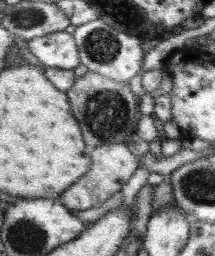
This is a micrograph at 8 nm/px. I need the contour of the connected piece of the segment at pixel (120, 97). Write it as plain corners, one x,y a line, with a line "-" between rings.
88,71
82,77
76,76
74,84
65,93
88,149
114,143
127,143
130,136
135,134
137,122
143,114
129,84
114,82
110,78

